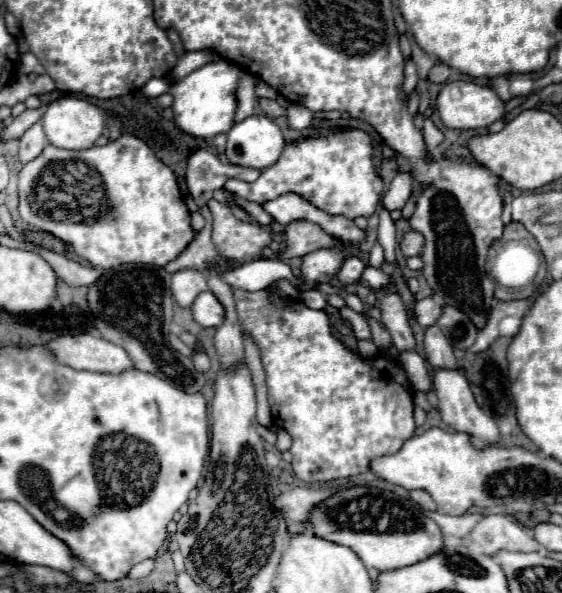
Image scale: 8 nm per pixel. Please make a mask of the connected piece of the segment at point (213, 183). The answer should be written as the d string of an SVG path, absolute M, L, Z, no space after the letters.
M196 148L188 154L186 184L198 208L202 208L212 198L214 190L222 188L230 176L242 176L244 182L254 182L260 176L260 170L222 164L208 148Z

